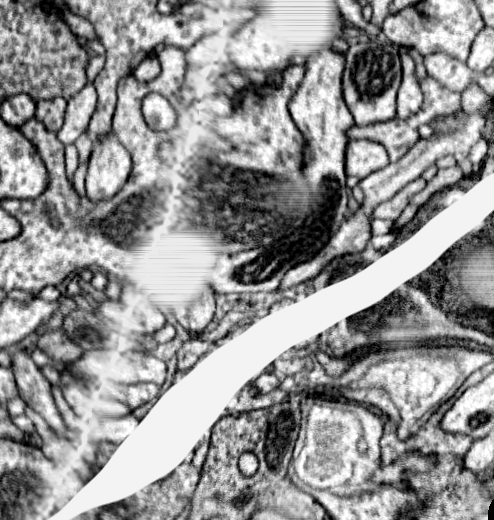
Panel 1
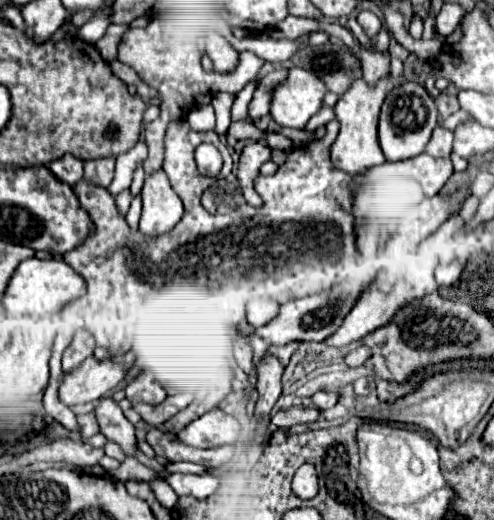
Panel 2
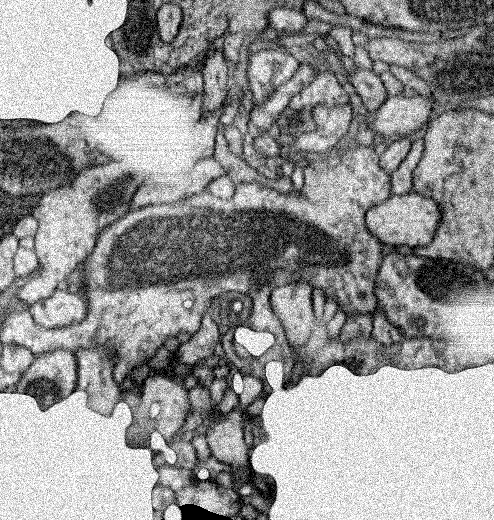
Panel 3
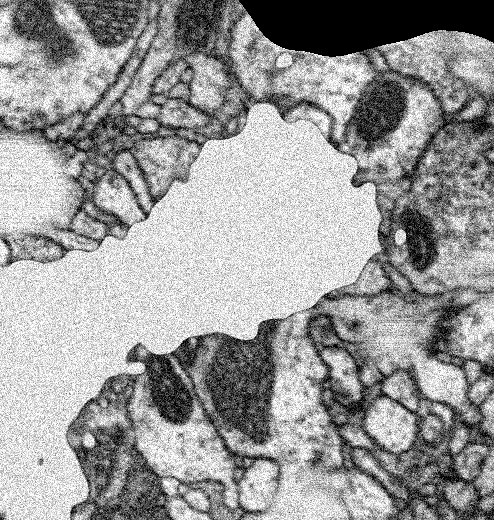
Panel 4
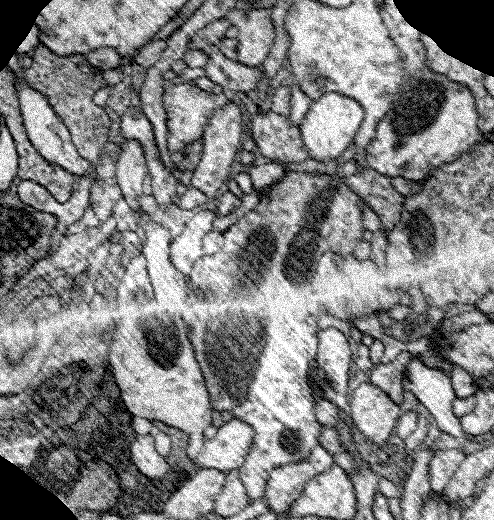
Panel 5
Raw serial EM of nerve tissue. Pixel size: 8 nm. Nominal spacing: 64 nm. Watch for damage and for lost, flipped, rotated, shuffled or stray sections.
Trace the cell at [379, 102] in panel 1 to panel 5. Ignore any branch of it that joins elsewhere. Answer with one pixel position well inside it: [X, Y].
[282, 485]

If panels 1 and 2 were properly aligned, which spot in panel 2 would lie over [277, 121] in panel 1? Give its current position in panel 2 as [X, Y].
[315, 170]

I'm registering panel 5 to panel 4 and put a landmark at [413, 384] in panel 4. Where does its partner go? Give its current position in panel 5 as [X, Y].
[401, 384]

